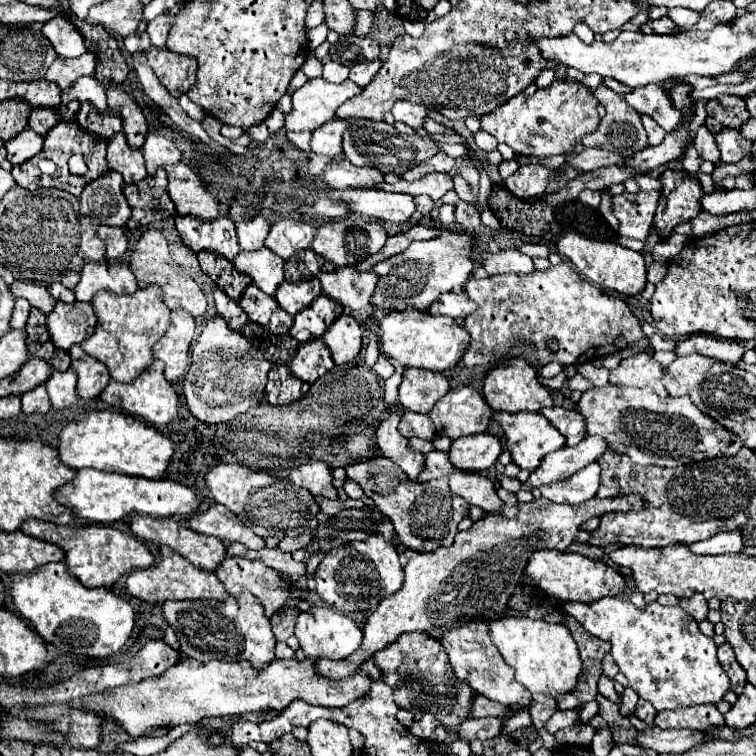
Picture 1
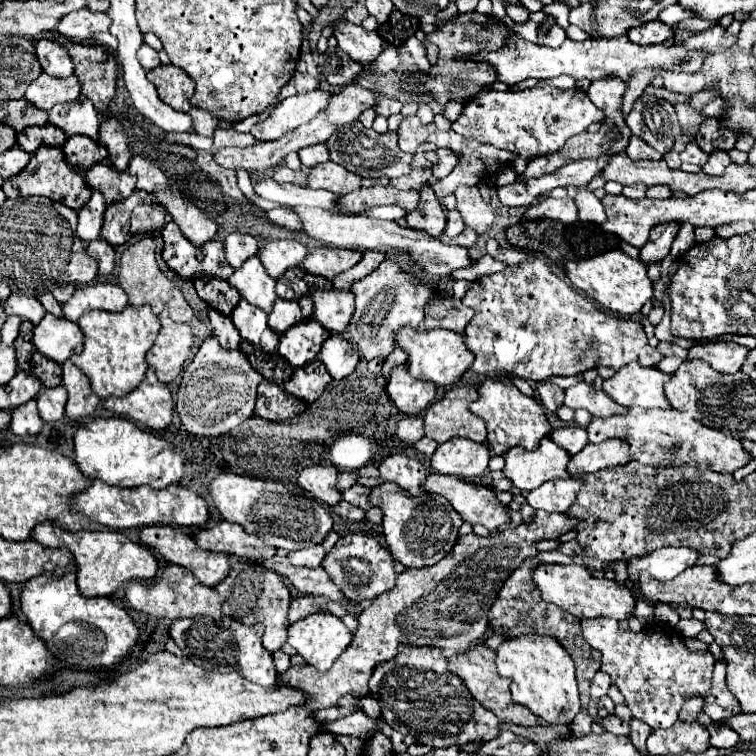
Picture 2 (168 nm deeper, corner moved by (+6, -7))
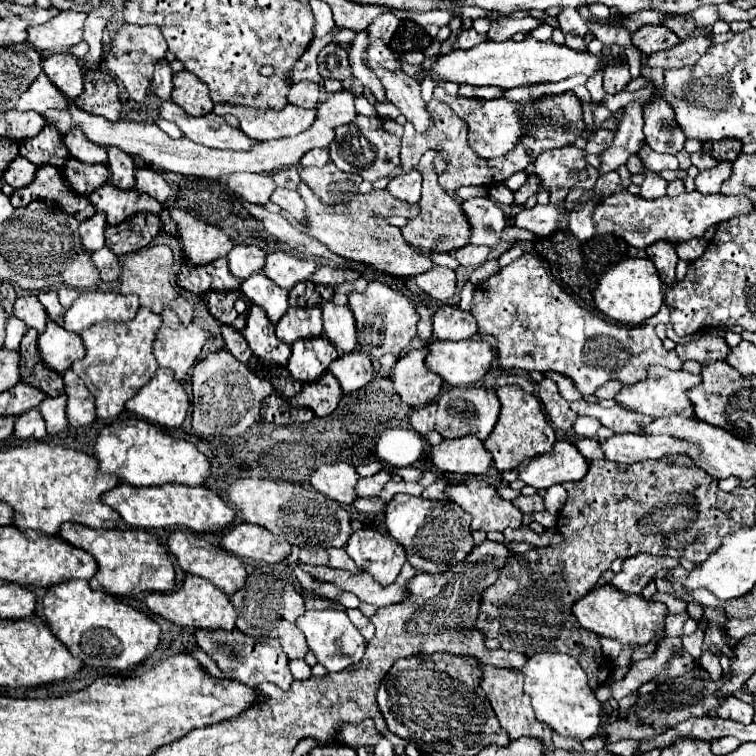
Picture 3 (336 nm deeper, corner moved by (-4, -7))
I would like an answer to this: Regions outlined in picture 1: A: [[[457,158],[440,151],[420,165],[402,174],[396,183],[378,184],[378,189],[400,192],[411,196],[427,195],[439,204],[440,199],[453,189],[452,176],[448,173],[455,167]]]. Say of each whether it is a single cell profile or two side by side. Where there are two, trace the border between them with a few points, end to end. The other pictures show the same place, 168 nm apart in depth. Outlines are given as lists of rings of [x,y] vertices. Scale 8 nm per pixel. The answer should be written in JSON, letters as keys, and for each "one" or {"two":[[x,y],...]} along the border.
{"A":{"two":[[447,174],[434,171],[415,179],[401,179]]}}

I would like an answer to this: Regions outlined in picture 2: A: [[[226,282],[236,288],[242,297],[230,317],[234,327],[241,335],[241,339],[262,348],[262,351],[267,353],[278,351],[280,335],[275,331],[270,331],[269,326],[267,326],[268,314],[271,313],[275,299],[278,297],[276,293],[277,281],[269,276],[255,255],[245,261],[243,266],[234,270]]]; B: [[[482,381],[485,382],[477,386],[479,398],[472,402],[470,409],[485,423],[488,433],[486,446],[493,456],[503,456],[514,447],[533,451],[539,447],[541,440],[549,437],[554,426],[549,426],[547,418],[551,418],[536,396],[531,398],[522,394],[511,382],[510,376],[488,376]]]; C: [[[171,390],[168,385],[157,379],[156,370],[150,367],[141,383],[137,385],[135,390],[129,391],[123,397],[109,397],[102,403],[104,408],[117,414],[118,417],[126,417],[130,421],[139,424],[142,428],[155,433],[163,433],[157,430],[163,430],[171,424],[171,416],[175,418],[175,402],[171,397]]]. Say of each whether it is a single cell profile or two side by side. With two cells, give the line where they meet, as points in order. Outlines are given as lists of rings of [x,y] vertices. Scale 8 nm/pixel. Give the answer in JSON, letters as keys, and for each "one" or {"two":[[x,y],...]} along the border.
{"A":{"two":[[242,299],[246,299],[267,314]]},"B":"one","C":"one"}

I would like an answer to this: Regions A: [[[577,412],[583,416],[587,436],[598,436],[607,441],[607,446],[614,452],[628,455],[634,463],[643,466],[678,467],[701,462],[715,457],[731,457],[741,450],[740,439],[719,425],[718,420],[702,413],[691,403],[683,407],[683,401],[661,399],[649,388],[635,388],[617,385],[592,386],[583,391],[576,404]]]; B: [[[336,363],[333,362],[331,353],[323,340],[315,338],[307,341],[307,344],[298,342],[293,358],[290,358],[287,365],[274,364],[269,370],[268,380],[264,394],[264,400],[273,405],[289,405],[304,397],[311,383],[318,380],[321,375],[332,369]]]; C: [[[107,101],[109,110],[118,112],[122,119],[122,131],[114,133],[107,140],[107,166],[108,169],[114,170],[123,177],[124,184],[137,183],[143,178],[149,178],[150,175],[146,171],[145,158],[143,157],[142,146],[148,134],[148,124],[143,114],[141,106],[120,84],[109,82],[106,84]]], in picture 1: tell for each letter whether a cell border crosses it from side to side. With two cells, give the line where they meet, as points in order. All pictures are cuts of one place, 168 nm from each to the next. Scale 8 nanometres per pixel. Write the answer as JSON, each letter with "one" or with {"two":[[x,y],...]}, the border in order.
{"A":"one","B":{"two":[[287,365],[286,367],[293,375],[309,384]]},"C":{"two":[[122,130],[129,143],[137,148],[141,148]]}}

